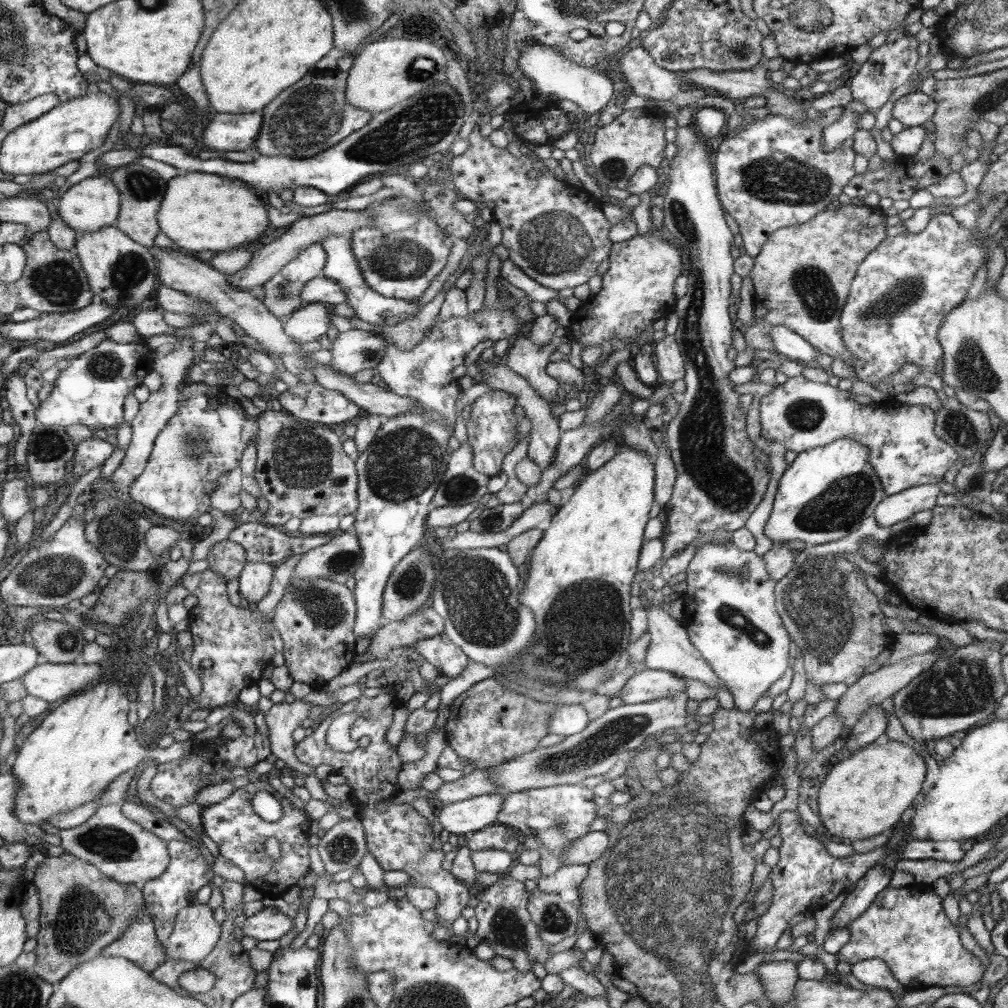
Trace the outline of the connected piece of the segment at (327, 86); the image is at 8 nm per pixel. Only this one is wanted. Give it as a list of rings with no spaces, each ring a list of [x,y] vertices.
[[[314,67],[299,83],[276,96],[276,99],[262,110],[263,128],[256,139],[254,154],[307,159],[334,147],[352,133],[366,127],[374,114],[347,102],[346,80],[349,74],[349,71],[338,67]]]

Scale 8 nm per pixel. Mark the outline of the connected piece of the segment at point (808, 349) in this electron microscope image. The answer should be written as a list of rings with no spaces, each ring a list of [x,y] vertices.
[[[774,326],[769,330],[775,342],[774,356],[788,358],[804,365],[816,364],[817,356],[822,353],[816,350],[808,340],[785,326]]]

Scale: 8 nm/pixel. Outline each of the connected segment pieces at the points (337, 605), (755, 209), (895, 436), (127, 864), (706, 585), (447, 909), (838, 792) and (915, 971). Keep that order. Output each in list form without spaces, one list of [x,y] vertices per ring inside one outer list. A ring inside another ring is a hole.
[[[317,579],[310,583],[292,580],[288,588],[272,618],[283,640],[285,665],[296,682],[304,682],[313,690],[324,690],[334,676],[358,657],[354,631],[358,614],[355,596],[344,583],[332,580]]]
[[[840,106],[820,111],[814,118],[802,123],[794,123],[790,117],[766,115],[762,119],[747,121],[733,134],[726,134],[718,140],[715,173],[719,186],[719,197],[723,207],[736,220],[742,235],[746,254],[755,257],[763,244],[782,228],[798,227],[812,220],[819,212],[830,205],[834,198],[842,194],[844,187],[851,182],[854,172],[856,152],[850,146],[841,145],[832,152],[820,147],[820,138],[826,126],[834,124],[844,111]]]
[[[803,374],[789,377],[783,385],[778,384],[773,392],[758,401],[762,427],[760,436],[766,441],[776,442],[786,447],[788,451],[796,453],[831,444],[840,438],[859,441],[870,450],[869,461],[888,496],[914,486],[938,484],[946,472],[961,459],[952,446],[934,433],[936,412],[928,406],[904,405],[896,400],[891,403],[860,404],[854,398],[855,394],[850,390],[840,390],[827,382],[824,384],[808,380]]]
[[[124,795],[124,799],[119,803],[100,807],[84,824],[76,828],[60,831],[58,834],[60,834],[61,846],[64,851],[96,865],[100,872],[103,872],[104,875],[111,877],[116,882],[134,885],[138,884],[138,882],[149,882],[152,879],[158,879],[170,866],[171,855],[170,850],[167,848],[167,841],[124,815],[122,808],[123,801],[127,800],[126,798],[127,795]]]
[[[732,542],[728,544],[702,544],[690,565],[685,567],[688,587],[684,600],[684,624],[690,633],[692,644],[700,651],[731,692],[736,707],[750,712],[754,704],[766,694],[766,690],[784,674],[790,658],[788,632],[782,626],[775,602],[776,580],[770,576],[763,556],[754,551],[740,550]]]
[[[387,685],[388,691],[383,694],[378,694],[372,698],[361,695],[360,698],[351,703],[344,703],[338,710],[334,710],[332,714],[321,718],[320,721],[314,726],[312,735],[305,736],[305,738],[296,743],[294,752],[296,758],[312,768],[322,766],[322,764],[328,764],[334,768],[335,774],[342,774],[346,778],[346,784],[350,786],[350,800],[355,803],[357,816],[363,822],[363,827],[366,829],[367,846],[374,858],[378,861],[378,864],[385,870],[403,870],[412,878],[412,883],[420,885],[434,890],[438,894],[438,902],[436,904],[436,918],[439,921],[450,922],[454,924],[457,920],[462,919],[462,910],[468,906],[469,897],[473,894],[473,891],[468,888],[466,884],[460,884],[458,878],[454,878],[450,871],[446,872],[442,868],[442,860],[444,860],[444,852],[434,852],[430,848],[430,844],[434,842],[432,838],[432,831],[428,826],[429,820],[426,820],[422,814],[418,814],[418,811],[410,806],[410,803],[396,804],[394,802],[394,790],[398,792],[398,782],[396,782],[396,774],[402,770],[402,758],[396,750],[394,744],[386,742],[386,732],[392,724],[392,712],[398,708],[398,686]],[[357,712],[360,716],[350,728],[350,736],[352,740],[358,741],[359,746],[352,752],[341,752],[334,750],[326,742],[326,732],[332,723],[332,720],[343,714],[350,714]],[[384,804],[386,811],[380,811],[379,805]]]
[[[889,739],[885,744],[877,744],[874,741],[856,751],[839,756],[834,760],[832,770],[828,772],[818,791],[819,817],[827,835],[855,841],[883,834],[900,820],[904,810],[913,806],[914,798],[922,790],[924,778],[926,766],[923,756],[918,756],[912,747],[894,739]]]
[[[908,886],[900,888],[886,887],[872,901],[872,905],[847,927],[850,932],[850,941],[836,954],[837,962],[855,964],[860,960],[878,958],[882,960],[892,972],[894,979],[911,990],[926,989],[928,987],[969,987],[979,983],[985,967],[972,952],[969,952],[960,941],[957,928],[952,926],[944,914],[942,898],[930,890],[933,886]]]

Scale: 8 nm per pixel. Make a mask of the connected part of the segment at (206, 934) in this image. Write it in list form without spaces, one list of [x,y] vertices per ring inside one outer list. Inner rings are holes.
[[[197,903],[180,910],[171,937],[163,944],[163,950],[167,961],[200,963],[215,951],[218,938],[220,924],[212,918],[212,908]]]

